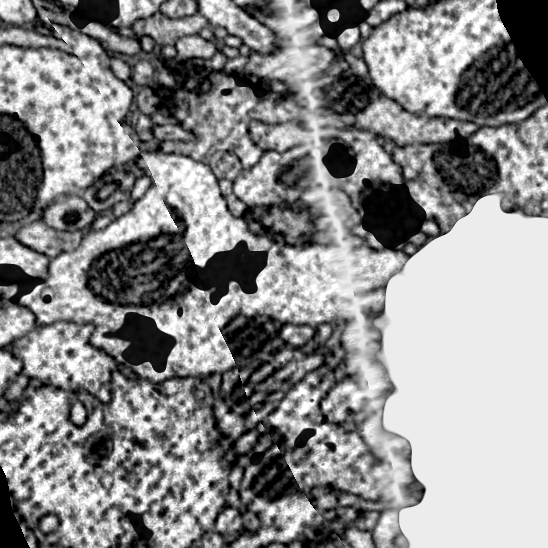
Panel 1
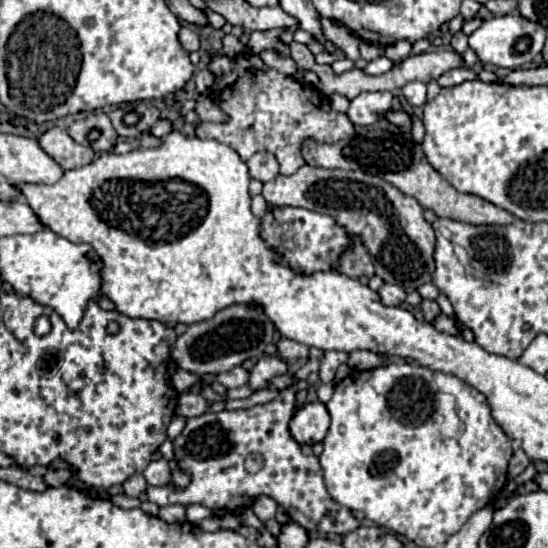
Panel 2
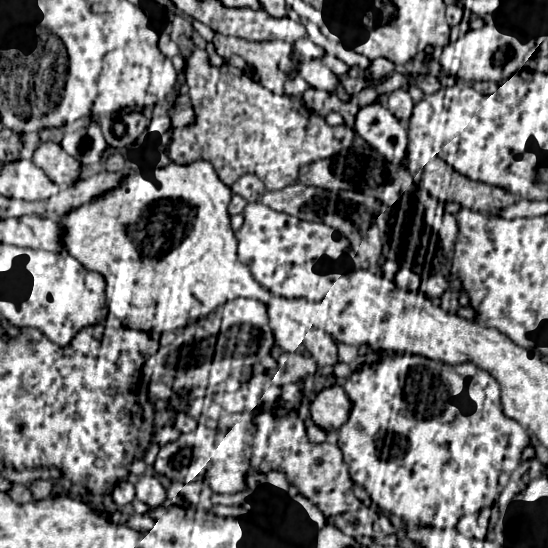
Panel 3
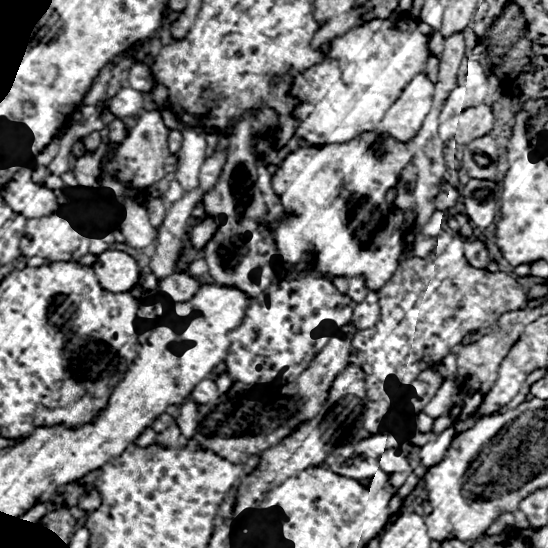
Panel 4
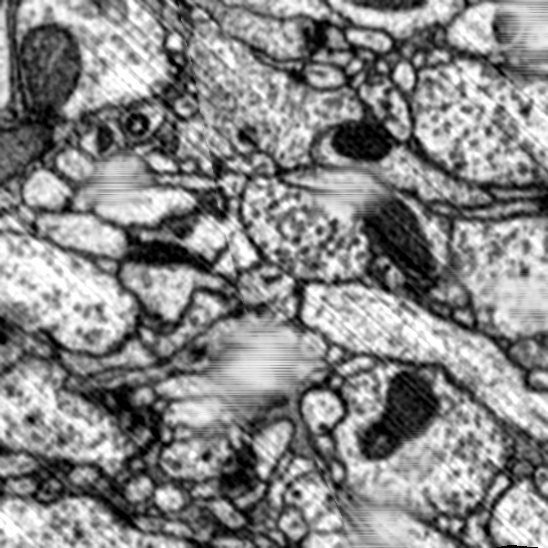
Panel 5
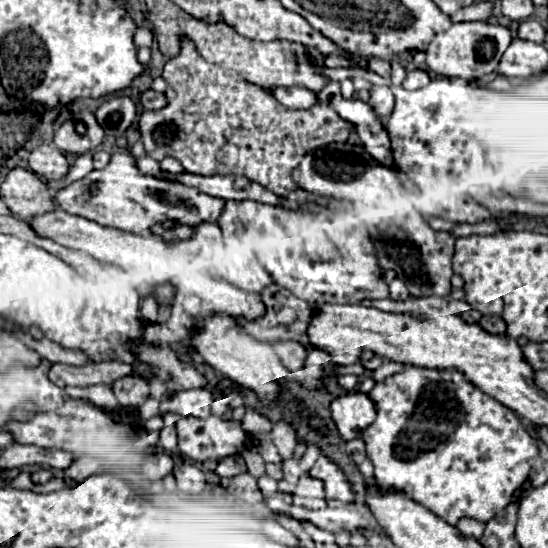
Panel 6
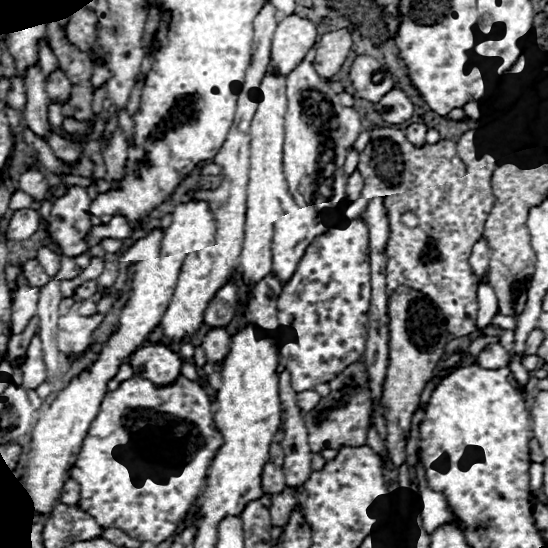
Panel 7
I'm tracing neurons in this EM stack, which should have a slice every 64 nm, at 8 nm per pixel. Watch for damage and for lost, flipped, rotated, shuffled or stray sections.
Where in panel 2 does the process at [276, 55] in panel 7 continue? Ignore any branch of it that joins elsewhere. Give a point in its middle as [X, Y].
[22, 160]

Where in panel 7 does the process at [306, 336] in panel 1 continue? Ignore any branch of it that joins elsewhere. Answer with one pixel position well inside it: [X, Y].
[216, 341]

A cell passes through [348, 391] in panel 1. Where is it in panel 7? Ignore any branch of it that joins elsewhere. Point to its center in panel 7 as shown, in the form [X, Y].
[160, 365]

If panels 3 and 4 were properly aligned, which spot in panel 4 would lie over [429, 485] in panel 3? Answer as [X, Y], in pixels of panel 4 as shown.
[8, 327]

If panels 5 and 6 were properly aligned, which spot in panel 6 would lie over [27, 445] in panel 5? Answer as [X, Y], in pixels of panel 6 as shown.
[20, 437]

